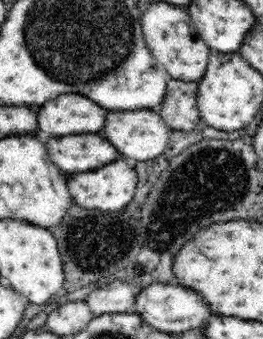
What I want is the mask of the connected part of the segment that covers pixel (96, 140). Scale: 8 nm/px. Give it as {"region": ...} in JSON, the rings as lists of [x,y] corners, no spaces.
{"region":[[[78,134],[44,140],[49,158],[61,170],[72,175],[96,170],[118,159],[118,150],[98,134]]]}

